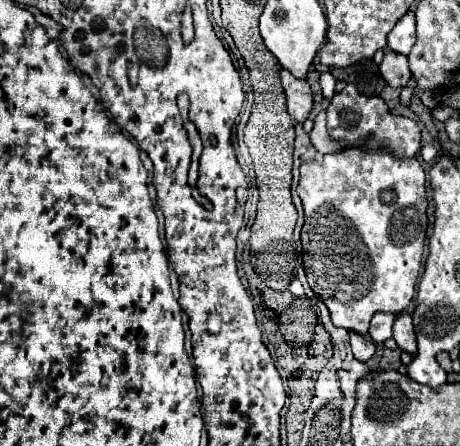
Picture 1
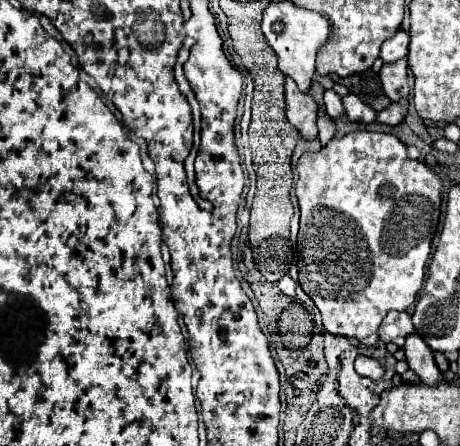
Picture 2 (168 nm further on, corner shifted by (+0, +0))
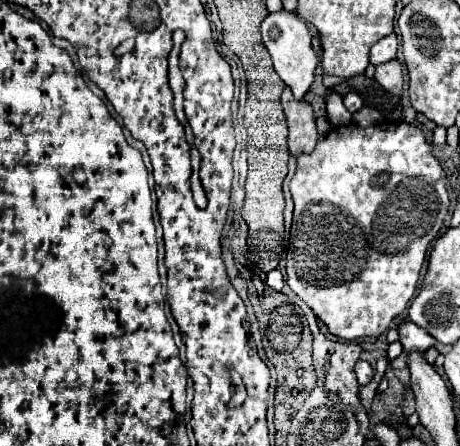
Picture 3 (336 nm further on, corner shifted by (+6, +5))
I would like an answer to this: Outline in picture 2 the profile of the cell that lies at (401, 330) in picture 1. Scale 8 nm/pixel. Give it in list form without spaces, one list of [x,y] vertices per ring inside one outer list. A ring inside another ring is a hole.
[[[417,333],[407,335],[403,351],[407,355],[405,361],[409,363],[409,369],[413,369],[421,377],[423,383],[437,385],[439,381],[443,381],[443,375],[433,361],[433,351],[427,347],[427,343]]]

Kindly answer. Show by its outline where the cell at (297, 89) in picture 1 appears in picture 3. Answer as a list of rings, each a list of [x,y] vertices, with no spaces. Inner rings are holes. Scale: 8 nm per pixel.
[[[285,88],[281,102],[283,102],[283,112],[285,112],[285,118],[289,124],[289,142],[287,142],[289,152],[295,158],[301,154],[313,152],[319,134],[317,134],[315,114],[313,114],[311,106],[303,100],[297,102],[289,88]]]

